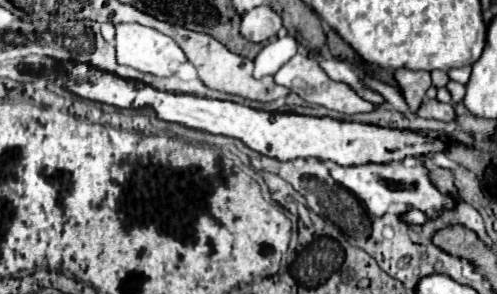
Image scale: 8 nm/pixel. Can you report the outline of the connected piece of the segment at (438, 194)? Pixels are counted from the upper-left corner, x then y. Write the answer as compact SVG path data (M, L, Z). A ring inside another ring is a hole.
M396 160L384 162L384 164L368 162L368 164L360 164L360 166L328 164L328 170L336 182L340 182L348 190L352 190L358 198L362 198L362 202L366 204L366 208L372 214L384 214L392 204L406 204L406 206L414 206L414 208L422 210L428 216L428 220L434 220L444 210L454 210L458 206L456 196L436 188L436 184L430 180L430 172L424 164L410 166L410 168Z

